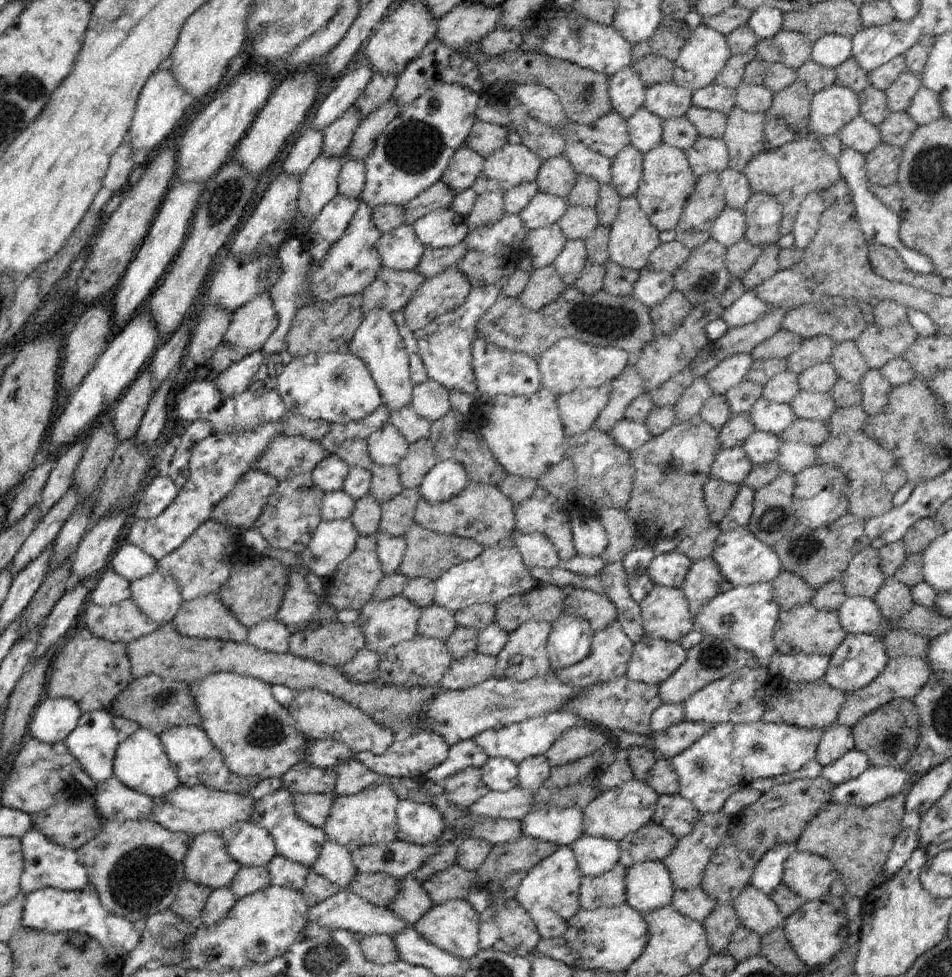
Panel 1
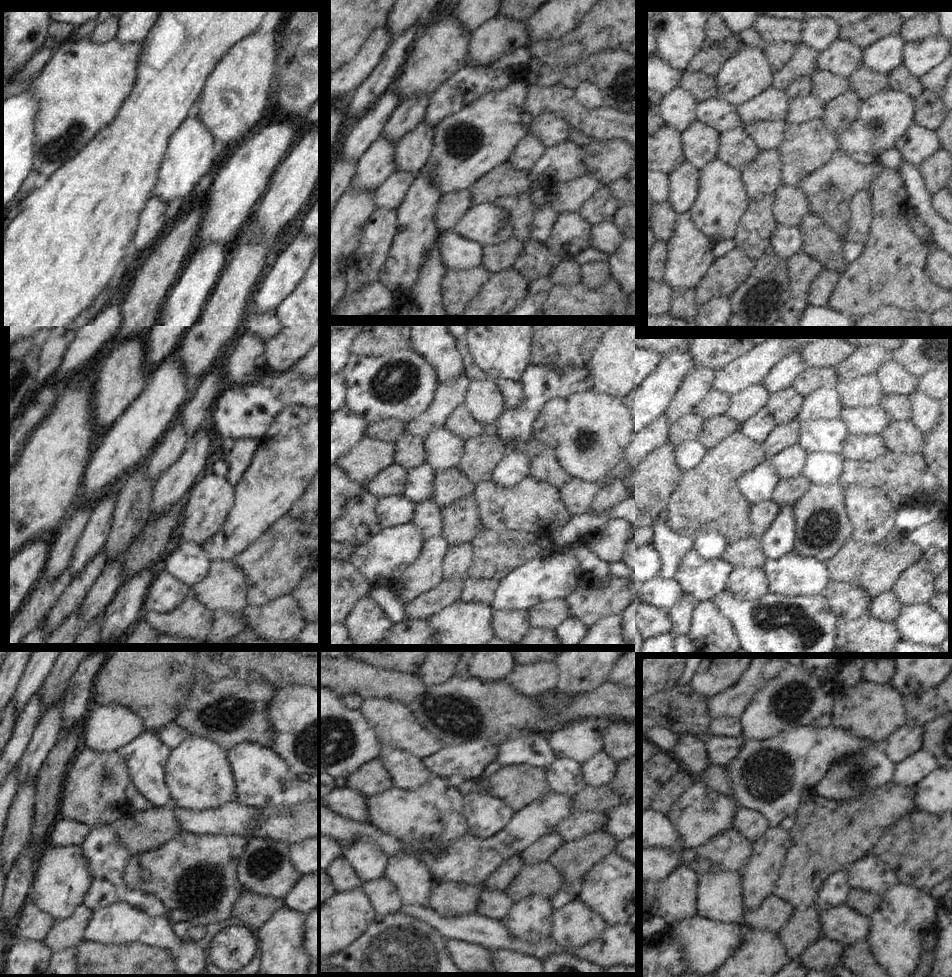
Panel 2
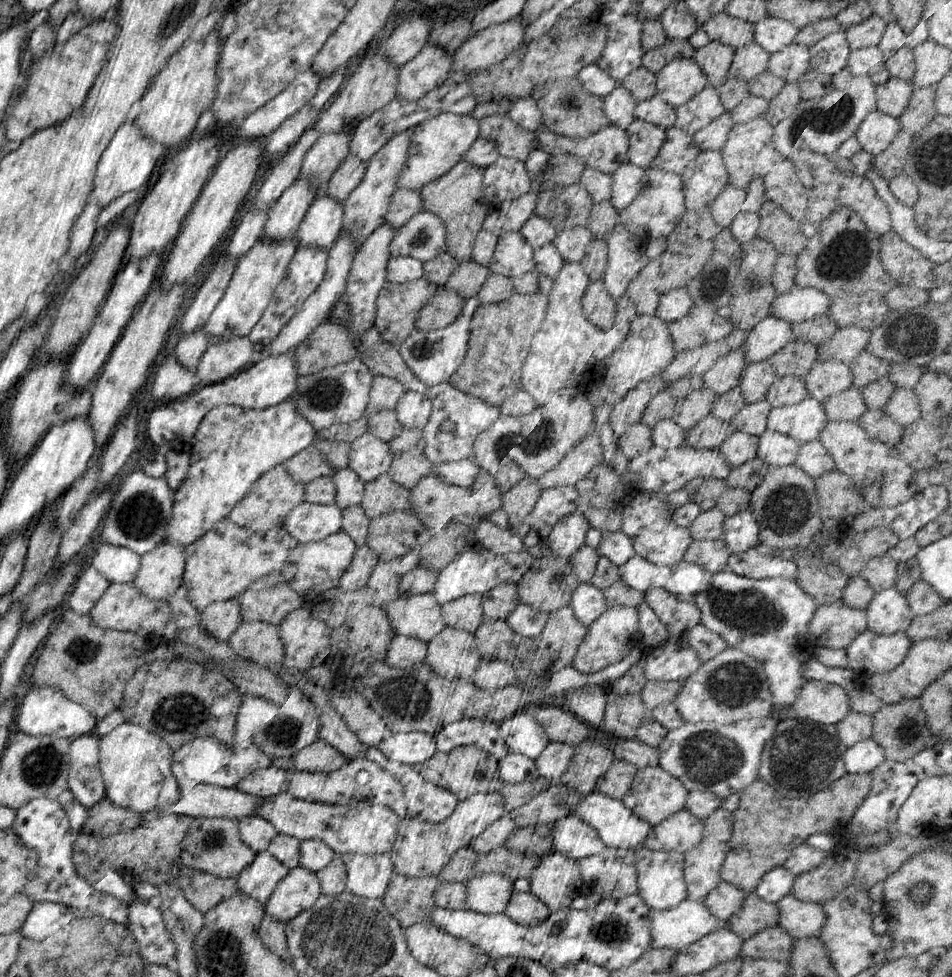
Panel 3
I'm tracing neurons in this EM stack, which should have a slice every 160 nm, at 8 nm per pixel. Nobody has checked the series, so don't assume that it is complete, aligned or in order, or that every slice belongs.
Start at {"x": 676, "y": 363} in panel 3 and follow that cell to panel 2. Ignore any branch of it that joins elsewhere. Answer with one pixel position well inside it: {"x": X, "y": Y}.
{"x": 751, "y": 370}

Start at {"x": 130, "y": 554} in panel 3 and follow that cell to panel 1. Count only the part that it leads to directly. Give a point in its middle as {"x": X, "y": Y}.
{"x": 131, "y": 563}

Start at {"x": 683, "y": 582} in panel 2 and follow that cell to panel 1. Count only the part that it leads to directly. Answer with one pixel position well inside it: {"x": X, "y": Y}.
{"x": 668, "y": 570}

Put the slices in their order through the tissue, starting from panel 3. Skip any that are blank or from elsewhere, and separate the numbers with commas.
3, 2, 1

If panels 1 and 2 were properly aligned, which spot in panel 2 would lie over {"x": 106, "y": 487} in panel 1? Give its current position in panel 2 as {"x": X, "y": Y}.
{"x": 163, "y": 495}

